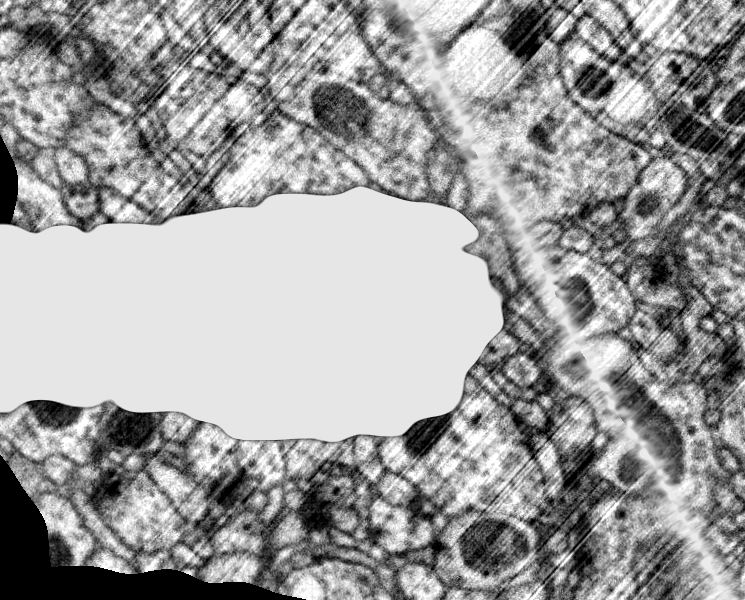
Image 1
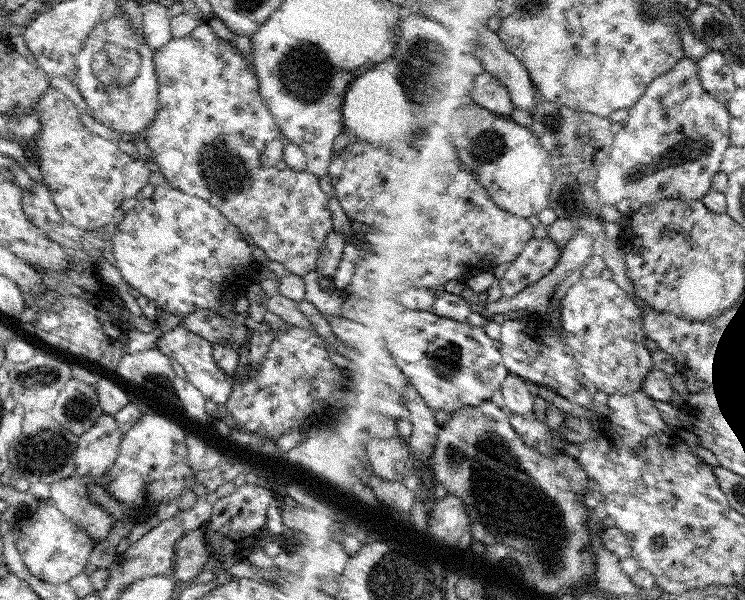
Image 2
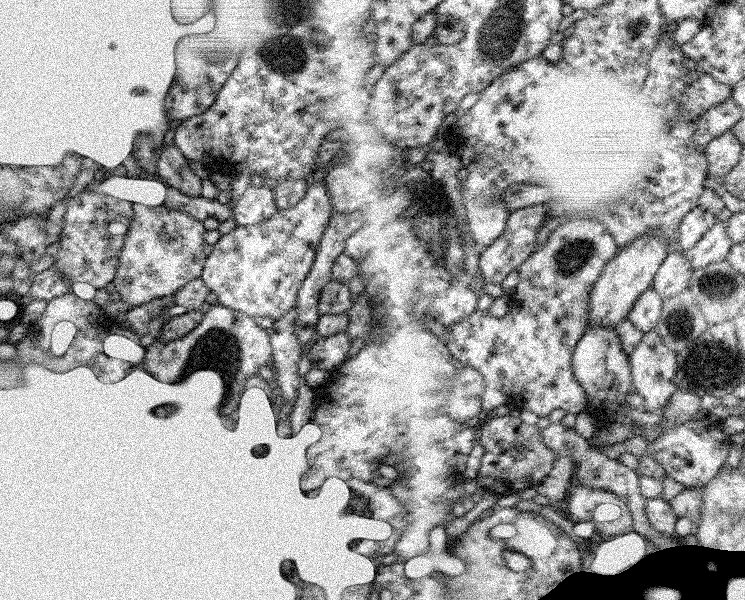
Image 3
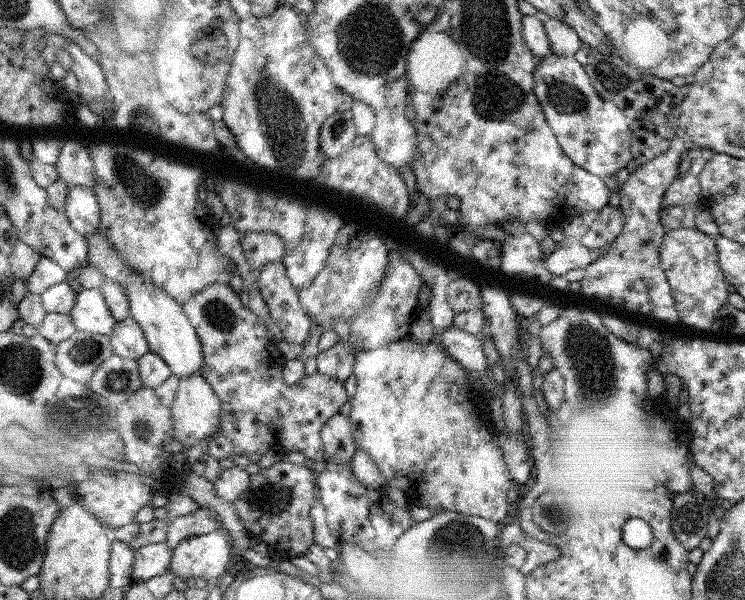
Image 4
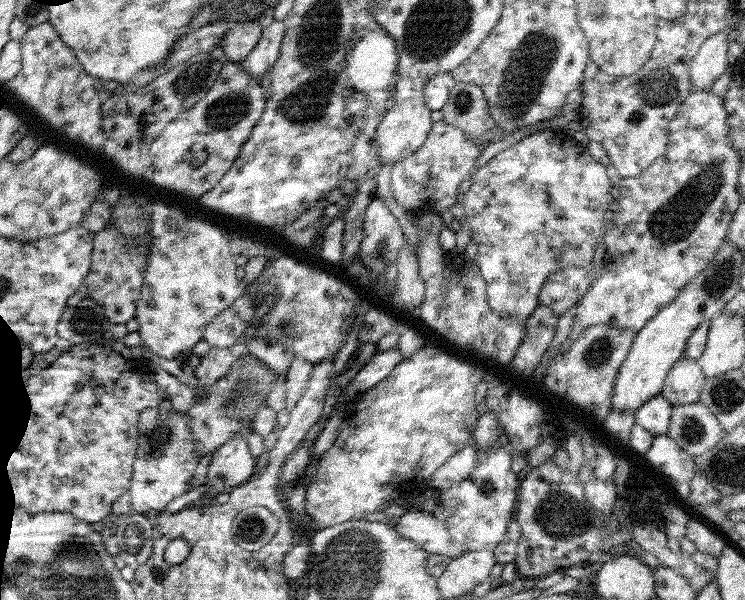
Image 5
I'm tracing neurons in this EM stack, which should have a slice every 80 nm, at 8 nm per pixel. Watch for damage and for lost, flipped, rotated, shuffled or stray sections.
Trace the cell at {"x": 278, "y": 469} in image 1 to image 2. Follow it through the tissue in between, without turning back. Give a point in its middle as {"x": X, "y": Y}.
{"x": 149, "y": 468}

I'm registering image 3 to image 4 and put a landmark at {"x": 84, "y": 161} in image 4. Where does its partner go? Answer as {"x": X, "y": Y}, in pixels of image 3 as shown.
{"x": 715, "y": 108}

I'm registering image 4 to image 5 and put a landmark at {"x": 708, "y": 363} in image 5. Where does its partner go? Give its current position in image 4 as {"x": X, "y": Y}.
{"x": 106, "y": 325}

